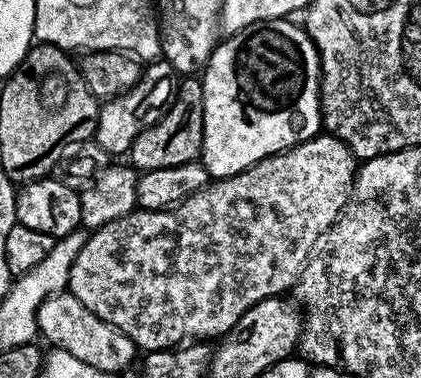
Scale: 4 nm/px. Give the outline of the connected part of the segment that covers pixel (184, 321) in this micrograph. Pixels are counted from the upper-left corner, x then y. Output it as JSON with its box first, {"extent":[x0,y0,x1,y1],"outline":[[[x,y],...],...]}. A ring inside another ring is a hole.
{"extent":[67,132,359,351],"outline":[[[322,132],[317,137],[299,142],[289,150],[283,150],[279,154],[273,154],[270,158],[259,160],[251,168],[239,172],[230,178],[218,178],[210,181],[199,192],[187,196],[178,206],[169,210],[143,210],[136,209],[133,213],[123,216],[117,222],[107,224],[102,230],[94,230],[88,235],[86,242],[71,268],[71,276],[67,287],[68,293],[73,294],[99,320],[107,320],[107,324],[115,324],[119,332],[123,332],[137,346],[138,351],[172,350],[182,344],[188,344],[194,340],[217,340],[228,334],[234,324],[259,300],[284,295],[292,291],[297,285],[297,277],[301,269],[309,261],[314,253],[313,245],[324,239],[330,228],[337,223],[349,202],[349,196],[353,193],[353,178],[357,175],[359,162],[353,153],[338,138],[334,138],[328,132]]]}

